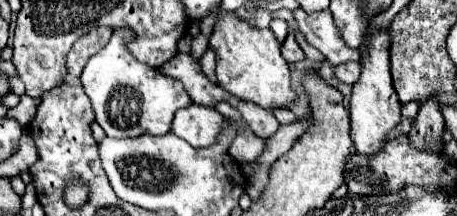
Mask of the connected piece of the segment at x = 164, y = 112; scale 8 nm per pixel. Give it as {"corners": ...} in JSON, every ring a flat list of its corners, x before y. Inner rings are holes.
{"corners":[[120,29,112,33,110,43,90,57,82,71,82,87,92,101,98,125,108,137,140,137,140,135,166,135,170,131,174,113,180,107,192,105,190,95,184,85,156,69,142,65,126,47,136,35,130,29]]}

